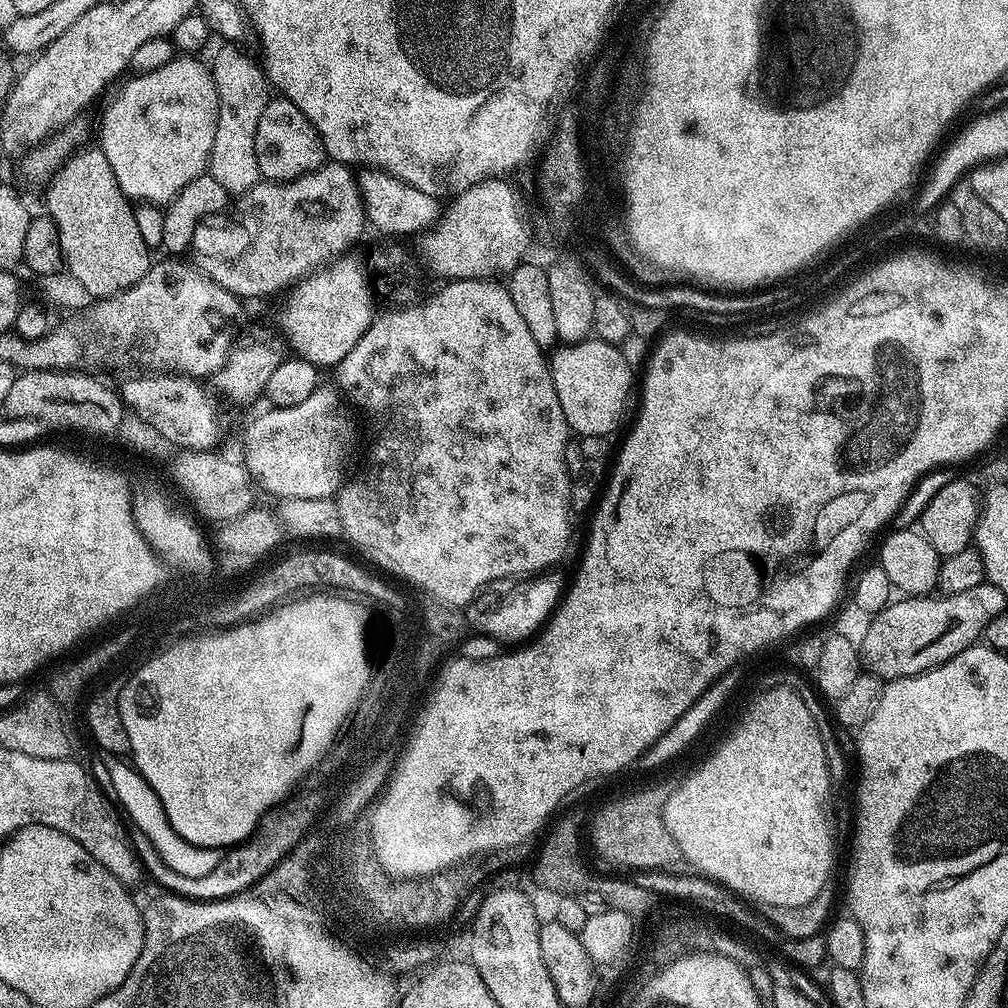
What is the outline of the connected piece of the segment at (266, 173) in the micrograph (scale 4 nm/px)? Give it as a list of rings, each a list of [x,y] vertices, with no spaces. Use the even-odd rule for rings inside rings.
[[[283,98],[269,99],[267,106],[262,110],[262,118],[258,118],[258,134],[254,134],[254,154],[258,158],[258,170],[264,180],[297,180],[302,178],[307,172],[313,172],[324,167],[326,163],[326,153],[324,143],[318,134],[318,130],[306,118],[306,114],[294,102]]]

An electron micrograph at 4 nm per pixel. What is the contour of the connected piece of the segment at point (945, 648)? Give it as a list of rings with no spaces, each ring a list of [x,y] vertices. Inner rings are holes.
[[[987,582],[974,586],[962,594],[929,594],[915,598],[896,598],[881,612],[875,613],[864,632],[864,641],[858,647],[862,664],[871,675],[880,677],[881,681],[901,680],[903,676],[917,676],[945,664],[962,650],[971,648],[983,637],[986,626],[998,614],[1006,611],[1006,598],[998,586]]]

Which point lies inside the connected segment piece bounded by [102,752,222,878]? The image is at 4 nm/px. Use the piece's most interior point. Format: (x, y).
(132, 792)

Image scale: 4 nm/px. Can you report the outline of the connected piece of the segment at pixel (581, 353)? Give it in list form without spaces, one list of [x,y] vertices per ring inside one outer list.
[[[589,338],[578,344],[557,347],[551,353],[550,367],[554,390],[558,394],[558,402],[562,402],[562,414],[566,418],[569,429],[580,438],[588,435],[611,437],[624,416],[624,407],[627,406],[628,395],[632,392],[634,370],[626,362],[623,351],[615,344]]]

